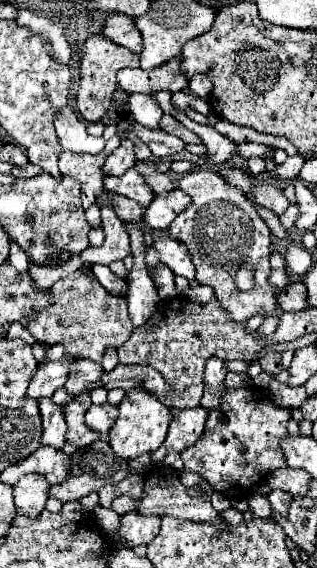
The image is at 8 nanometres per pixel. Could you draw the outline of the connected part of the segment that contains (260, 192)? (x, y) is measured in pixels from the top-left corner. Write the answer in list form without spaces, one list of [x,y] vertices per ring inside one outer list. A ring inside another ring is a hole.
[[[261,183],[261,185],[253,187],[251,195],[253,195],[253,203],[273,211],[275,215],[283,215],[285,209],[289,207],[289,201],[283,195],[283,191],[273,187],[273,185],[269,185],[269,183]]]

